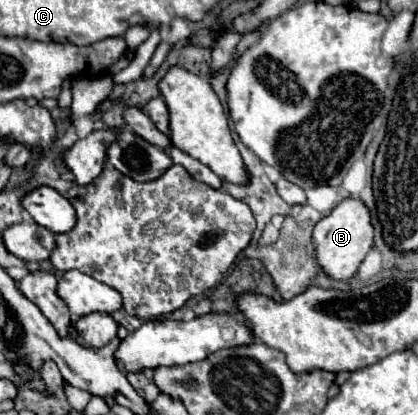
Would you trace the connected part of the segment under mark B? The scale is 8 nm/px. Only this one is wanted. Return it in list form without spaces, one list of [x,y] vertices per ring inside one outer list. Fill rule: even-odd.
[[[344,199],[340,205],[332,209],[330,215],[316,223],[312,231],[312,241],[316,245],[316,265],[330,279],[348,281],[356,273],[356,269],[360,267],[374,243],[374,229],[366,205],[358,199]]]

